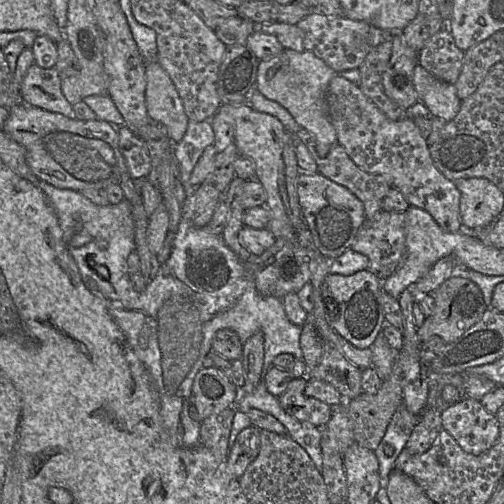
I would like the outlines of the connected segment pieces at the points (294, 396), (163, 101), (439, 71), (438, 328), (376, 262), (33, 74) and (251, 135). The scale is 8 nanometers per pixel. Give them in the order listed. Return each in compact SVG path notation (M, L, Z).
M307 377L292 379L278 401L286 413L299 421L324 427L332 416L332 407L305 394Z
M157 61L147 62L145 79L145 104L149 118L165 125L173 144L180 142L189 119L175 85Z
M443 28L425 43L418 52L418 64L436 78L455 84L463 64L463 50L460 50L448 28Z
M453 275L446 279L433 293L435 308L432 315L425 319L424 324L417 329L421 343L433 336L441 337L447 344L457 340L464 332L479 322L488 309L480 288L471 280Z
M380 211L372 219L365 219L350 247L369 259L367 268L380 281L392 275L401 265L405 253L405 212Z
M33 63L21 84L23 103L76 119L72 104L62 93L61 81L55 67L44 69Z
M222 103L217 113L223 114L224 121L234 124L234 143L239 155L251 159L255 165L255 179L262 184L267 194L265 207L270 213L270 221L265 229L269 230L275 238L294 239L295 231L285 212L278 188L283 148L287 142L293 140L293 137L277 118L254 110L248 103Z

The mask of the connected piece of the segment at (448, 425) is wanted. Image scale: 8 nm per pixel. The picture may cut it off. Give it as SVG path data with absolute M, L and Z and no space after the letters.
M465 397L442 411L441 418L442 427L469 454L483 454L498 440L499 421L478 400Z

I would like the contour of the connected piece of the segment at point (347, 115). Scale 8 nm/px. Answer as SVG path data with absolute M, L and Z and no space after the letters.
M336 74L326 92L328 114L335 128L337 142L352 161L369 174L387 175L410 206L427 211L446 232L463 231L460 220L460 192L434 165L426 140L408 117L393 121L368 99L358 85Z

